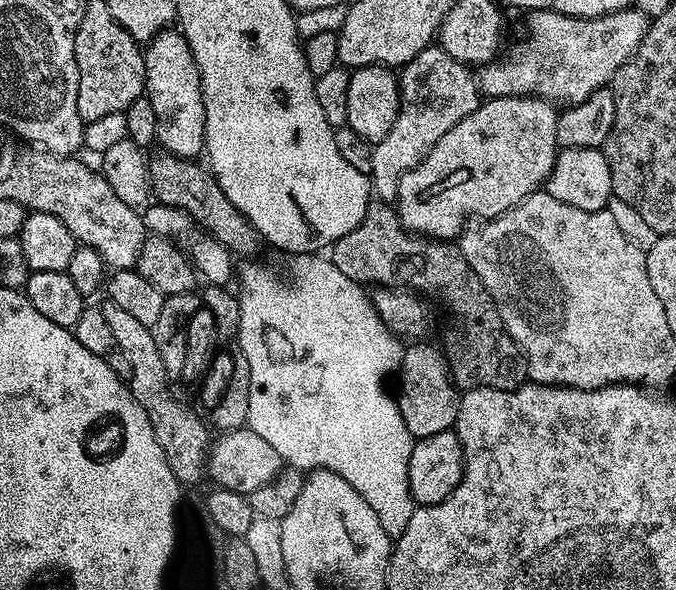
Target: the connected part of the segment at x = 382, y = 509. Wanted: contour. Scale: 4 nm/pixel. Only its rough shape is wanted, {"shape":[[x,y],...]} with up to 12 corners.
{"shape":[[331,259],[241,272],[247,427],[390,538],[405,345]]}

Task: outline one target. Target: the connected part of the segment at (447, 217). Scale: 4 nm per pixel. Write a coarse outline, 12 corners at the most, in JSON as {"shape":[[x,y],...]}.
{"shape":[[493,96],[402,178],[402,226],[452,242],[547,185],[557,105]]}

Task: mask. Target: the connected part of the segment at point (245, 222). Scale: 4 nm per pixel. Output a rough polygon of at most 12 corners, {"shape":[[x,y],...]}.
{"shape":[[153,155],[153,197],[186,210],[237,257],[255,226],[195,159]]}

